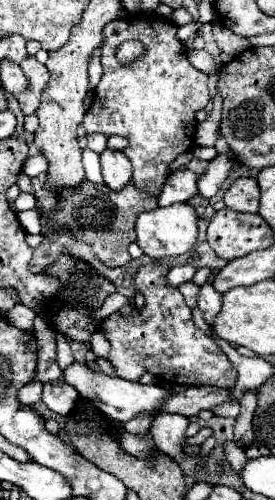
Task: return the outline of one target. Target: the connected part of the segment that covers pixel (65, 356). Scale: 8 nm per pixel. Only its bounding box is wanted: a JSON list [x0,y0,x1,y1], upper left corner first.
[56,333,76,369]

